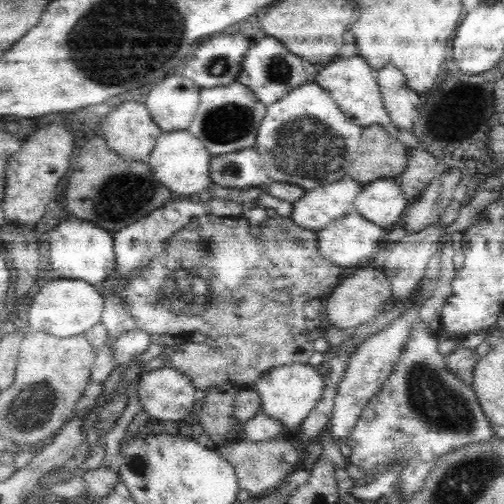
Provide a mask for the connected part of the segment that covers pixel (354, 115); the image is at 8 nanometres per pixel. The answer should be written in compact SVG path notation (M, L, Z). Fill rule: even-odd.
M350 56L344 60L330 62L315 77L315 83L319 84L324 90L327 90L342 109L342 112L348 117L348 120L356 123L360 127L367 127L378 124L383 126L397 141L406 144L406 146L420 146L420 142L408 132L402 130L392 123L388 111L385 109L382 100L381 90L375 77L376 71L372 70L362 58Z

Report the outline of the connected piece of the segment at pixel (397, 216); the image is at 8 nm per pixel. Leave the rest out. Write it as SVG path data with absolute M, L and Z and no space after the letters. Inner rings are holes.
M396 178L365 184L360 196L354 200L354 208L360 215L382 228L399 224L409 204Z

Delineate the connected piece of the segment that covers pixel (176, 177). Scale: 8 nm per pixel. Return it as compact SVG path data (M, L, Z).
M178 130L178 132L163 132L158 137L152 152L147 156L146 162L157 180L170 188L172 193L196 197L205 189L213 186L209 175L212 157L213 155L191 132Z

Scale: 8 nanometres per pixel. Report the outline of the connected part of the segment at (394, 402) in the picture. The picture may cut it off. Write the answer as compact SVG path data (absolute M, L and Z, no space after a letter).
M421 319L410 332L410 338L405 342L399 361L388 375L387 383L365 404L362 414L348 434L347 445L350 446L349 462L366 473L383 475L396 464L404 465L397 483L400 487L402 501L412 498L424 486L424 480L436 467L438 458L446 456L458 446L474 442L490 442L494 440L494 425L484 415L476 393L468 385L448 369L446 355L438 351L437 336L431 334L428 324Z

